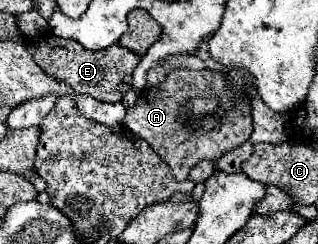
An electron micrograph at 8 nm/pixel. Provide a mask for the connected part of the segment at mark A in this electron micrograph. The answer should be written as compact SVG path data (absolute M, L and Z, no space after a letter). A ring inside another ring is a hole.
M174 70L168 74L168 78L162 82L158 90L142 90L140 92L140 102L136 104L134 110L130 110L124 118L124 124L144 138L158 156L168 162L174 180L184 182L190 168L198 164L200 160L212 160L220 158L224 152L244 144L248 136L252 134L252 114L250 114L250 102L244 100L234 100L230 92L226 90L226 78L220 70ZM194 94L218 94L218 98L224 102L226 116L218 132L214 134L200 134L194 136L190 130L186 130L178 118L182 102L188 102L188 98L194 98Z

